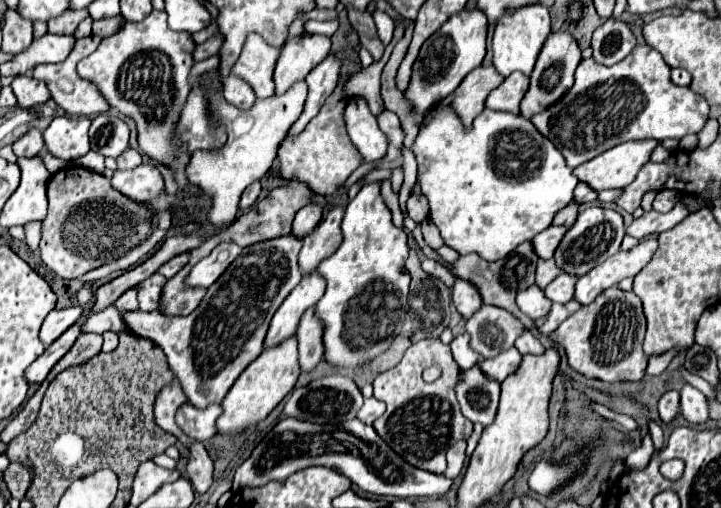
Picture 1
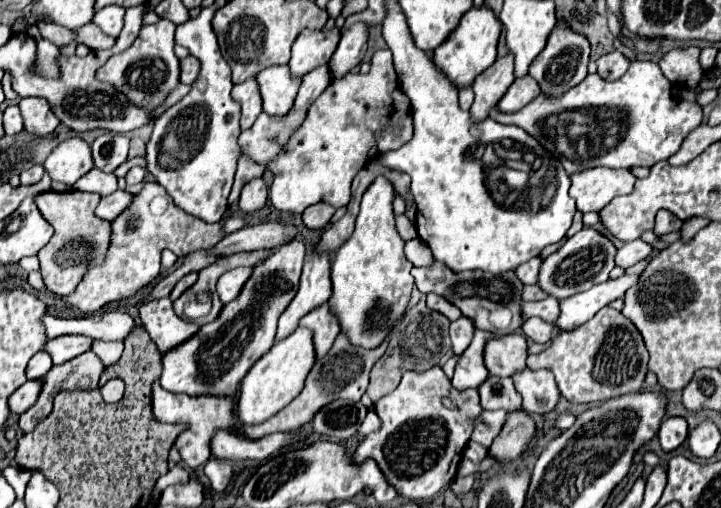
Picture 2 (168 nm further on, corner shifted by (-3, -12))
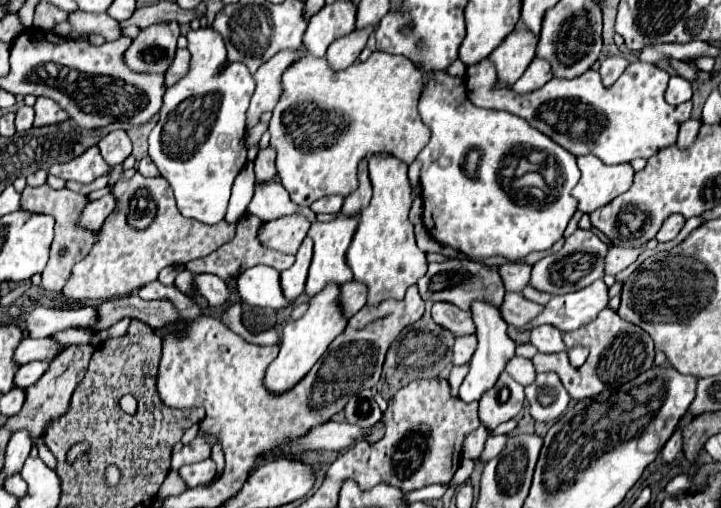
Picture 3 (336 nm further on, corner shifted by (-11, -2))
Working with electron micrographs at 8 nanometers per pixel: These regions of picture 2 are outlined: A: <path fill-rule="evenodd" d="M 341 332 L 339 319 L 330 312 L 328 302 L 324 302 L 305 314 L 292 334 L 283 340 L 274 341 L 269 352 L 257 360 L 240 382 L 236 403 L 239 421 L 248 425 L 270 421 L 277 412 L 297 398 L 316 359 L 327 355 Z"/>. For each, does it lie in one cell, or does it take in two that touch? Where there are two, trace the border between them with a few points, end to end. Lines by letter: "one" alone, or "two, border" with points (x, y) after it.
A: two, border (298, 327), (307, 327), (311, 331), (316, 358)

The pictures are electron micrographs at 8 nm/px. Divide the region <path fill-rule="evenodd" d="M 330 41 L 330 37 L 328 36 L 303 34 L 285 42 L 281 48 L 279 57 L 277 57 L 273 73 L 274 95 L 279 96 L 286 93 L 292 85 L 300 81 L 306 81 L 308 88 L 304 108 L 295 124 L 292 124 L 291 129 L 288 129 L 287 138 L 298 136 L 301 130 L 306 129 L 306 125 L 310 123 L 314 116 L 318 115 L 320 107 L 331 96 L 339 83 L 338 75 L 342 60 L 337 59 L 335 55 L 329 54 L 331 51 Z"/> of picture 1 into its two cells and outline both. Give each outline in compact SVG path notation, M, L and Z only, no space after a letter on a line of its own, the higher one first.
M303 34L285 42L273 73L274 95L282 95L292 85L305 81L309 72L329 55L330 41L328 36Z
M328 55L322 60L319 66L313 68L306 76L305 81L308 88L308 95L304 102L304 108L300 117L288 129L287 138L298 136L301 130L306 129L314 116L318 115L320 107L324 101L331 96L339 83L339 72L342 60L337 59L335 55Z

